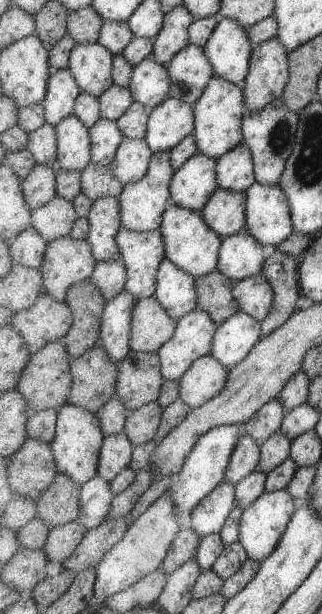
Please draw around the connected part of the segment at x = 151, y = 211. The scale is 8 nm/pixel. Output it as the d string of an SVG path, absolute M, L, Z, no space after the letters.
M170 151L152 154L145 178L139 182L125 184L124 191L119 196L123 227L134 231L154 231L160 228L165 211L173 204L171 184L176 171L172 165Z

